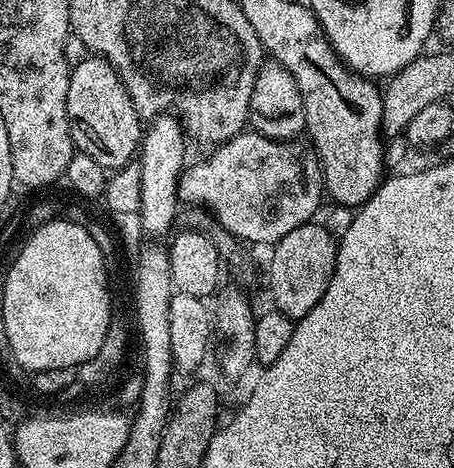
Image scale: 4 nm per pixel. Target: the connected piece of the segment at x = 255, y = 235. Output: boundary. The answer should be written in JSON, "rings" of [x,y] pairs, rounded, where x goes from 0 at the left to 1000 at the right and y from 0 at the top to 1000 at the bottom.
{"rings":[[[535,282],[522,286],[515,295],[504,295],[502,301],[487,306],[478,314],[480,321],[465,338],[454,338],[447,346],[436,346],[427,357],[403,361],[401,378],[392,382],[392,419],[403,434],[421,432],[427,440],[456,440],[463,447],[463,457],[482,474],[487,489],[496,498],[509,500],[511,506],[544,517],[588,517],[601,521],[615,517],[626,504],[634,504],[634,496],[643,496],[643,487],[661,487],[672,474],[685,472],[694,464],[692,455],[700,449],[700,438],[707,436],[709,423],[714,432],[714,400],[709,395],[709,353],[700,346],[700,333],[692,327],[689,312],[674,299],[632,299],[610,303],[606,295],[593,295],[566,282]]]}

